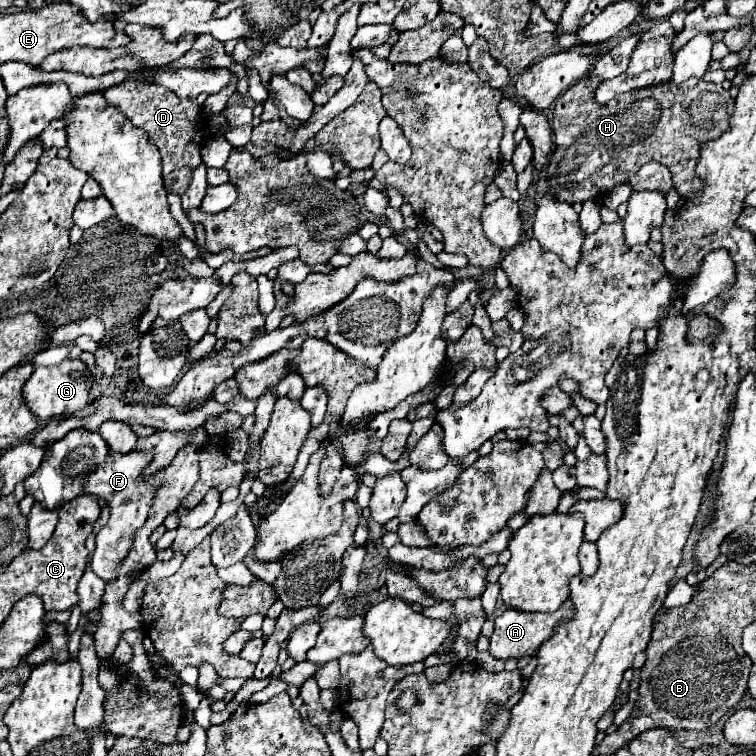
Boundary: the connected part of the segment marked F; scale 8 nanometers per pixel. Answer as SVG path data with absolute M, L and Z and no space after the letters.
M131 450L127 454L121 452L111 452L107 454L107 458L99 464L99 468L95 472L91 472L83 484L83 492L85 494L93 494L97 498L105 498L107 506L111 510L109 516L109 524L105 528L99 530L97 534L97 548L93 552L93 562L91 568L97 576L101 576L103 580L117 580L119 576L119 566L121 562L127 558L129 550L133 548L133 538L135 532L145 524L147 516L149 516L149 508L155 496L157 486L149 484L149 478L143 478L143 470L153 462L153 454L147 452L137 452Z

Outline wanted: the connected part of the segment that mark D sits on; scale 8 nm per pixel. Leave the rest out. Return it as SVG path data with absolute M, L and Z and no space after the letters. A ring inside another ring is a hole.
M125 80L117 86L107 88L103 92L111 106L117 106L135 126L143 128L151 142L159 148L163 160L163 182L167 192L183 194L191 184L193 170L201 164L201 144L195 144L199 130L209 132L208 120L203 117L203 110L195 100L179 98L171 90L161 86L151 86L149 82Z

